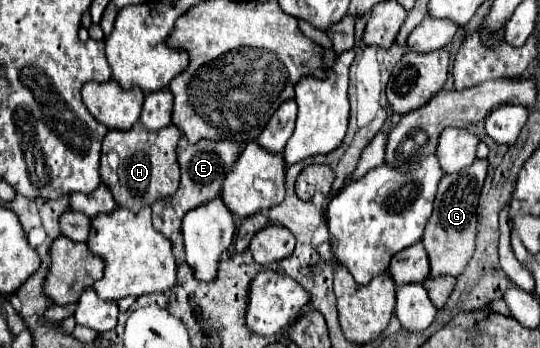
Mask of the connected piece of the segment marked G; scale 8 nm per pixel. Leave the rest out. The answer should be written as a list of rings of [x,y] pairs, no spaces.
[[[475,160],[465,170],[445,174],[441,178],[435,198],[435,208],[425,226],[425,234],[421,240],[429,254],[431,276],[441,276],[441,274],[459,276],[467,266],[467,262],[471,260],[475,250],[475,234],[477,234],[477,204],[485,174],[487,174],[487,160]]]

